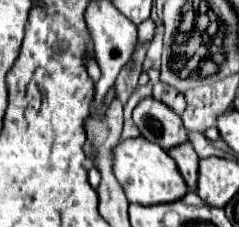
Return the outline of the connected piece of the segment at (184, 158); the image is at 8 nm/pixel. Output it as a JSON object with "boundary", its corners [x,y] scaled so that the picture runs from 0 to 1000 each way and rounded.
{"boundary":[[[778,621],[778,630],[745,639],[745,648],[720,648],[703,665],[703,683],[736,709],[736,727],[745,727],[770,797],[787,806],[787,833],[812,841],[820,833],[820,806],[828,806],[828,709],[837,700],[828,700],[820,665],[803,656],[795,621]]]}

